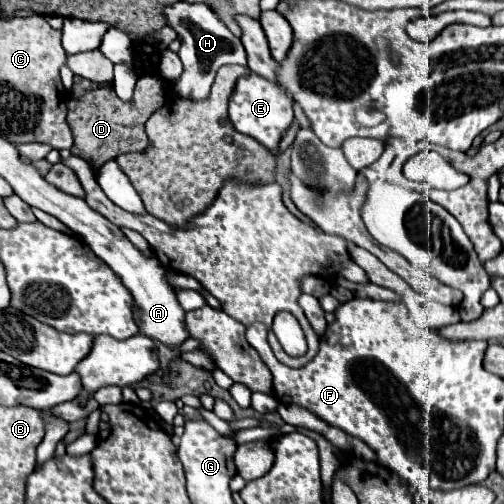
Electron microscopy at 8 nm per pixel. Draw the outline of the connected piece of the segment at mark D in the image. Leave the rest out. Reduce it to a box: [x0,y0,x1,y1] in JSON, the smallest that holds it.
[68,77,166,173]

